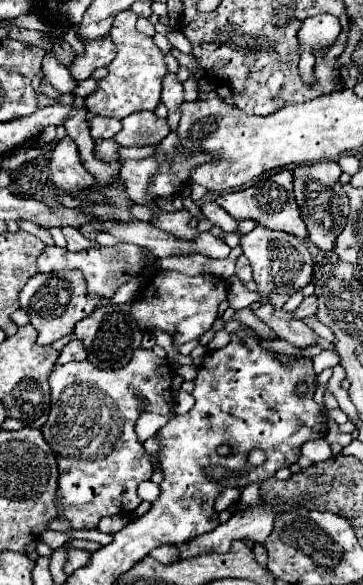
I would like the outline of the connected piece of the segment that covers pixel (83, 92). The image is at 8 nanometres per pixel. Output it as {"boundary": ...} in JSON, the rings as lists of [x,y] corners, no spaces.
{"boundary":[[[87,78],[87,80],[83,80],[83,82],[79,82],[79,84],[77,84],[75,94],[77,94],[77,96],[81,96],[81,98],[85,98],[85,96],[93,94],[93,92],[95,92],[95,88],[97,88],[97,80],[95,80],[95,78]]]}

